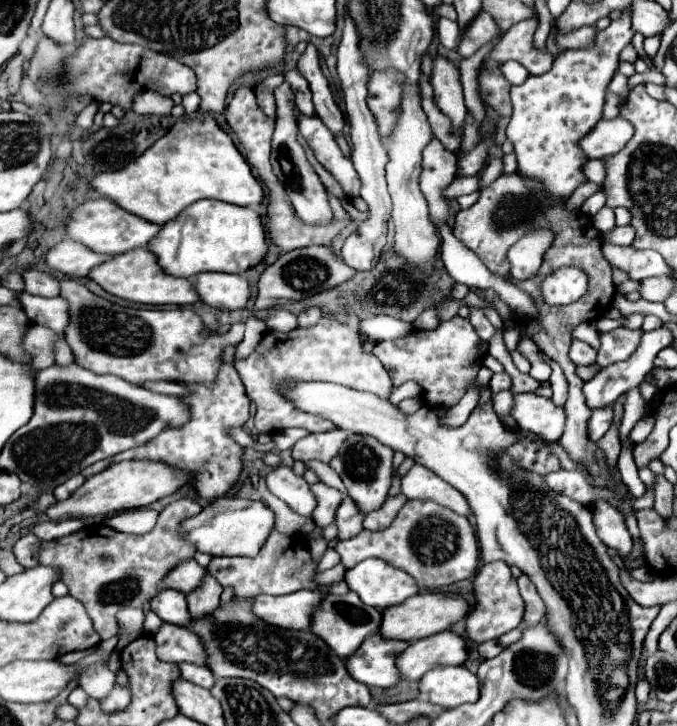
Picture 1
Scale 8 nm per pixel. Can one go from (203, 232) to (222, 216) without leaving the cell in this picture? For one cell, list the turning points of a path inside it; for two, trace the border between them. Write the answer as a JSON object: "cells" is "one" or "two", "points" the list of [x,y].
{"cells":"one","points":[[206,236]]}

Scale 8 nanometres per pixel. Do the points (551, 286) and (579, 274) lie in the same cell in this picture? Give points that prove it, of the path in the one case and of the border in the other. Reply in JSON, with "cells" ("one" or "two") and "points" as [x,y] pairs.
{"cells":"one","points":[[564,280]]}

